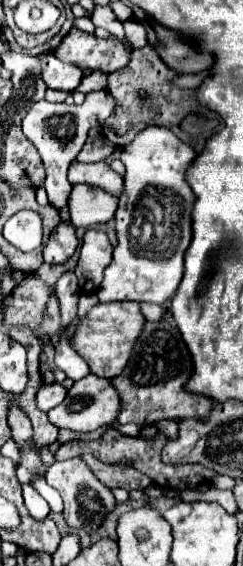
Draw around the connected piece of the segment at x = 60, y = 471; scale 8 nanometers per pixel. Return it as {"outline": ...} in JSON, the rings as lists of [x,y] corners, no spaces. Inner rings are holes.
{"outline":[[[70,458],[64,462],[54,462],[46,472],[46,482],[60,492],[60,496],[64,500],[64,520],[68,522],[68,526],[74,532],[80,532],[80,530],[86,534],[98,532],[102,522],[106,520],[106,516],[116,506],[114,494],[96,480],[96,476],[90,472],[90,468],[84,462],[80,462],[76,458]]]}

